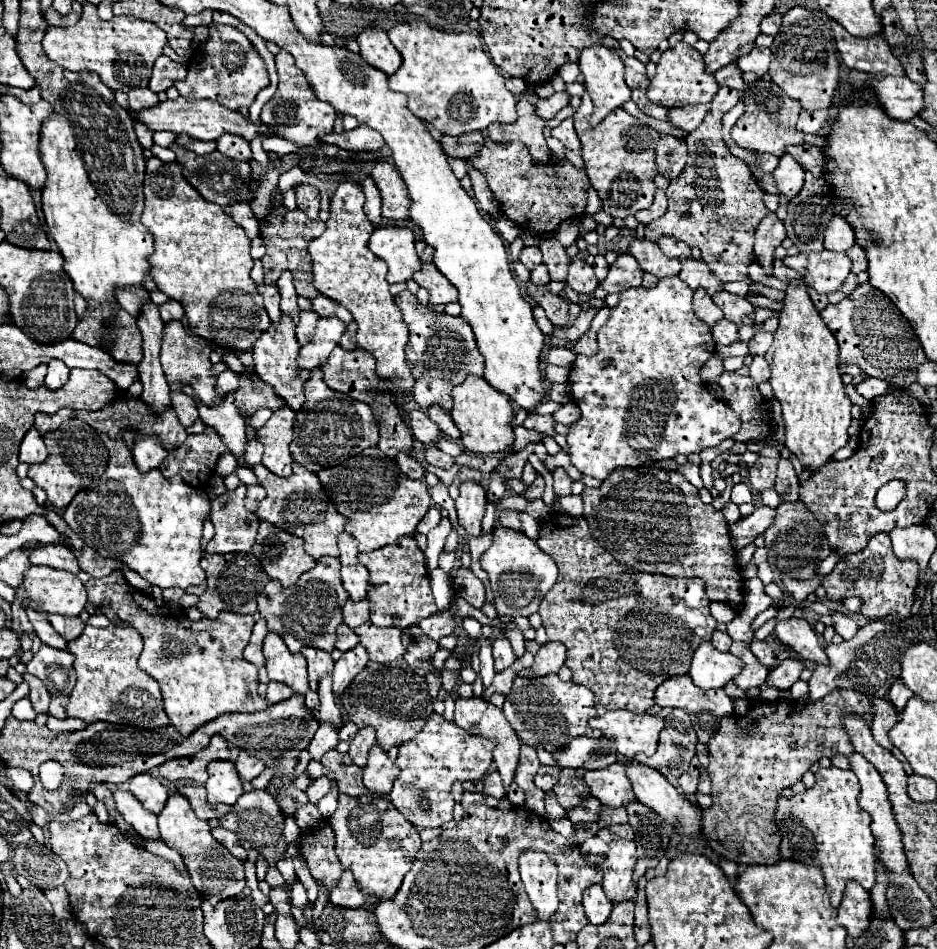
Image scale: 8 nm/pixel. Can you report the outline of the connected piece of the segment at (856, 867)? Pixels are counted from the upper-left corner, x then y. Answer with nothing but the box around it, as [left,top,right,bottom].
[775,767,875,907]

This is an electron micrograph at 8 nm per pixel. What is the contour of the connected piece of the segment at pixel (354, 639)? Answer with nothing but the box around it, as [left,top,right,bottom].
[335,623,359,651]

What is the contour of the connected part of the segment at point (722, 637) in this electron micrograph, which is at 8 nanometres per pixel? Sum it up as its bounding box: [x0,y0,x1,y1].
[711,631,733,651]

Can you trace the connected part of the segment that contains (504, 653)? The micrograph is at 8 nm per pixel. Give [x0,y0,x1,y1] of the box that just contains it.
[493,633,517,671]

